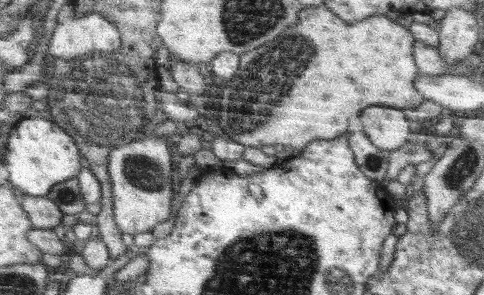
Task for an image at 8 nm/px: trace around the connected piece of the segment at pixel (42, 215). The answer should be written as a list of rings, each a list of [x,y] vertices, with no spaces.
[[[24,193],[22,205],[38,229],[56,229],[64,223],[66,212],[48,196],[36,197]]]

